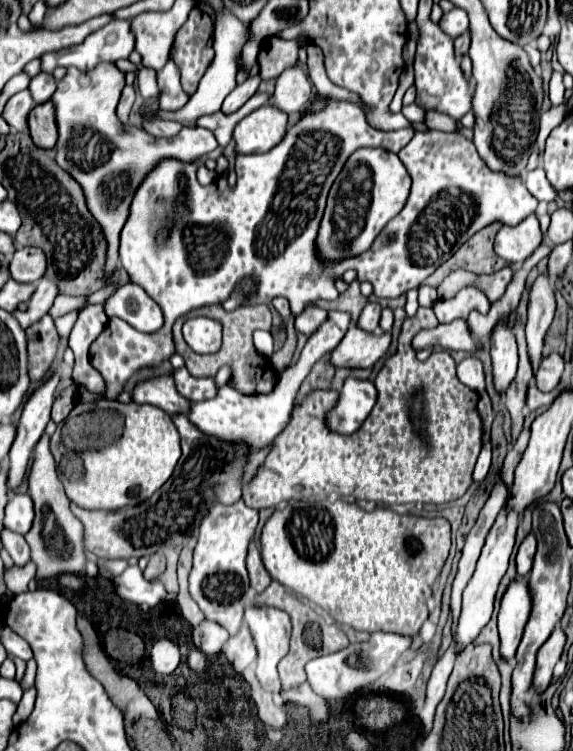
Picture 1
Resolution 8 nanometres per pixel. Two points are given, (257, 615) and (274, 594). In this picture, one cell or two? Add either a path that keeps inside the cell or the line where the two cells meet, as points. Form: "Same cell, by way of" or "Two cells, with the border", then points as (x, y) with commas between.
Two cells, with the border (251, 601), (254, 604), (257, 604), (258, 606), (273, 606), (276, 608), (280, 608), (280, 610), (285, 610), (290, 615), (291, 618), (291, 637)

